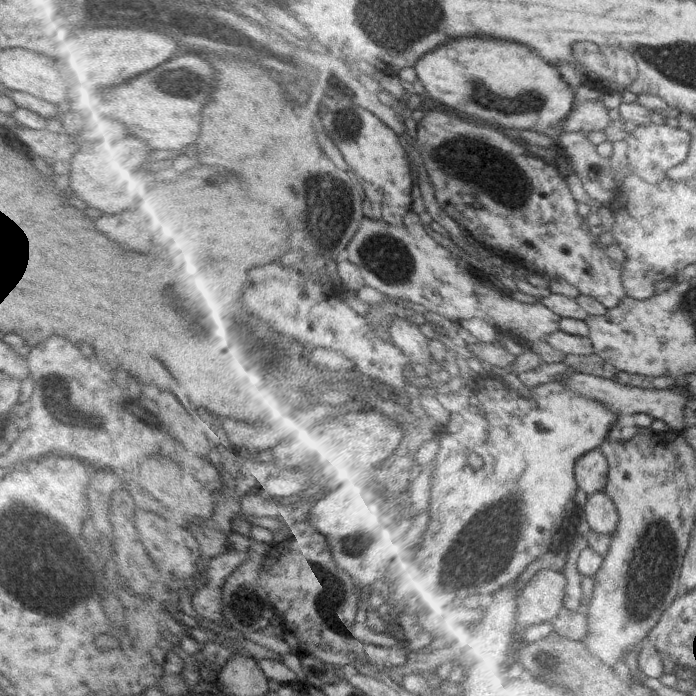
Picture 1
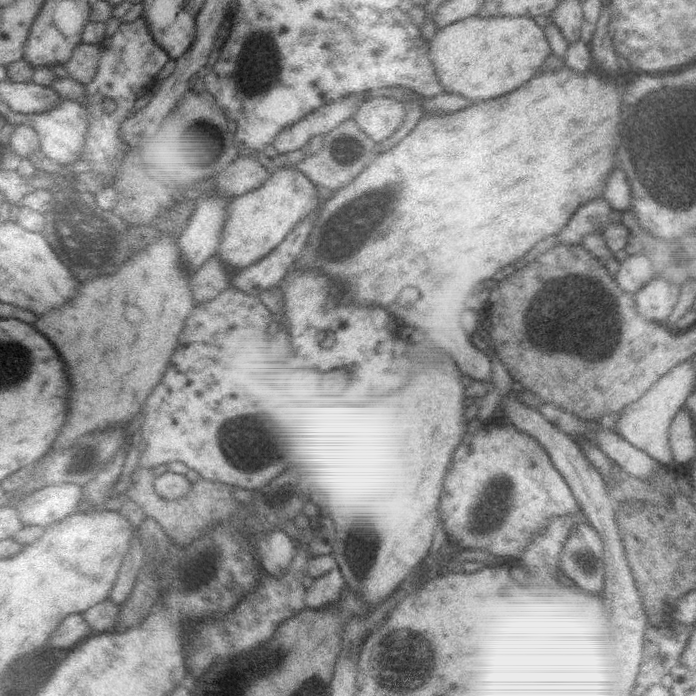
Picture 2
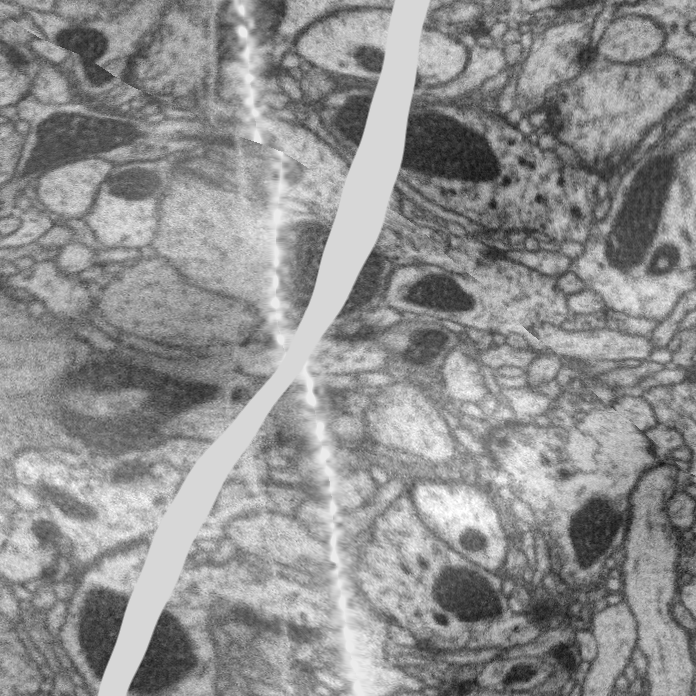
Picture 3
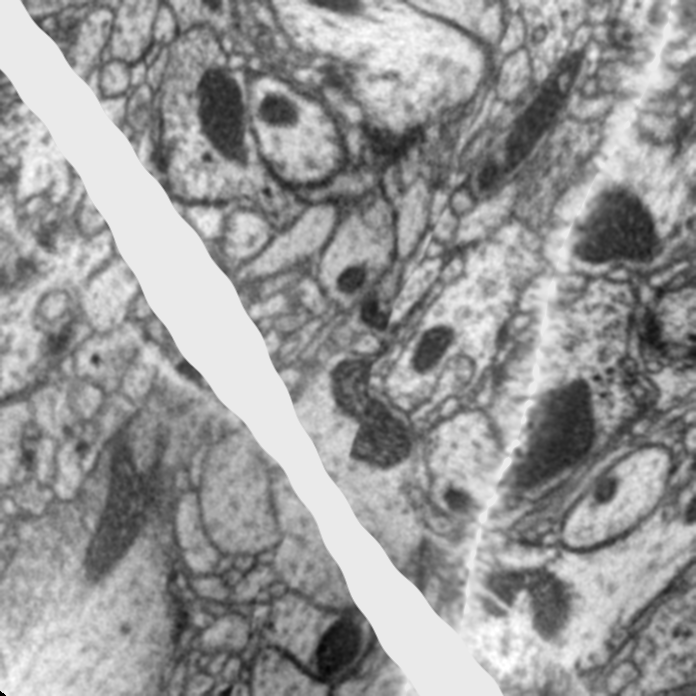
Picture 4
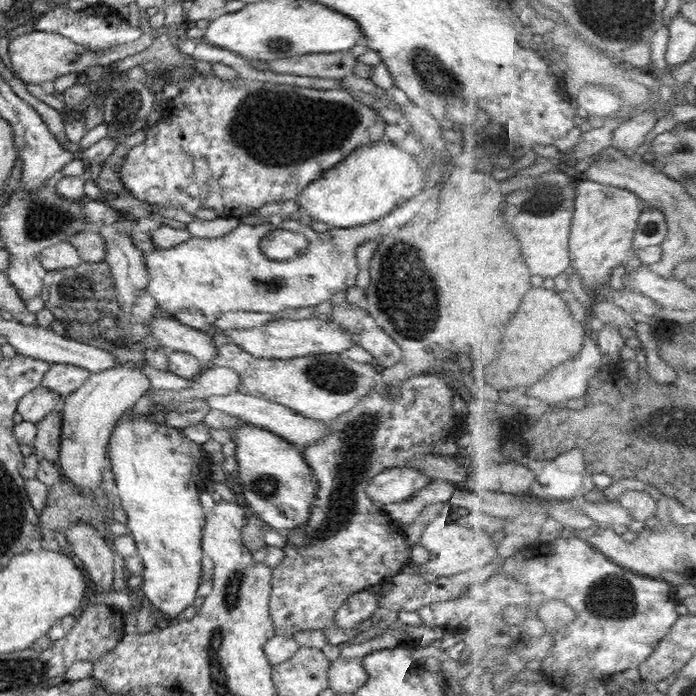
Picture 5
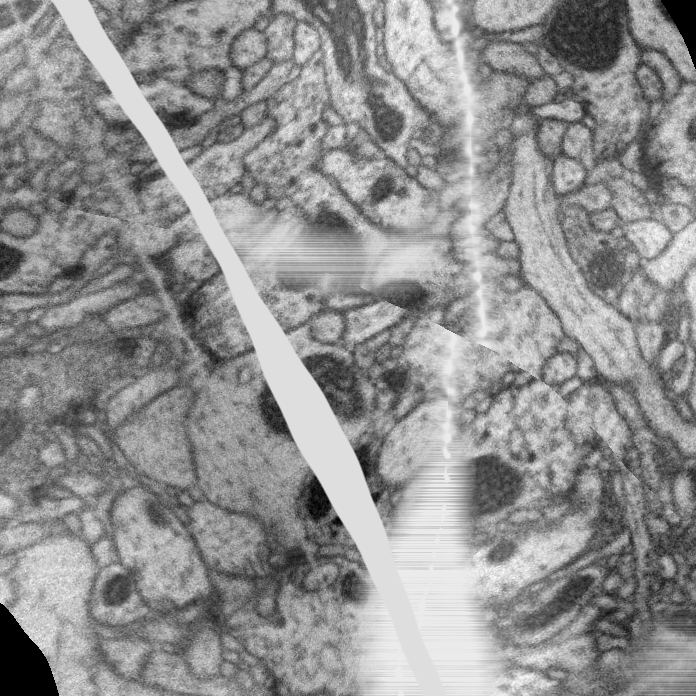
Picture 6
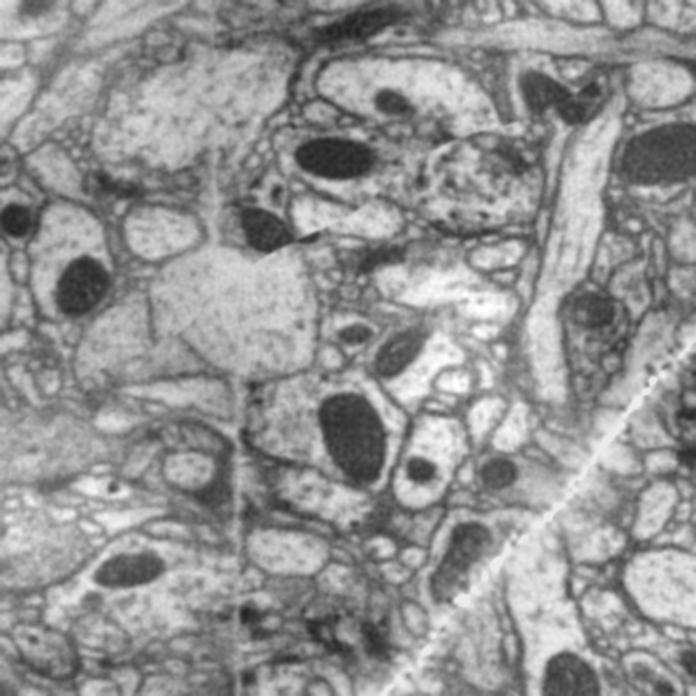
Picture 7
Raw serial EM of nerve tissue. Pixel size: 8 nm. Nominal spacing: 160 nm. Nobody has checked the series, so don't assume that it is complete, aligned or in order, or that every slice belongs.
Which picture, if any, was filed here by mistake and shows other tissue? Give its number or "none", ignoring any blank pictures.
2

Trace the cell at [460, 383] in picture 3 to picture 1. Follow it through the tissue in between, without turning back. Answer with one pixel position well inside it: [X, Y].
[406, 336]

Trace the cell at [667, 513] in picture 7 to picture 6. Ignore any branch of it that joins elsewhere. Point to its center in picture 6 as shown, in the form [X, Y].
[510, 56]

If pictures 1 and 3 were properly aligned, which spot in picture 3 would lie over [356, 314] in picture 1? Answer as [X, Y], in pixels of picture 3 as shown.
[402, 343]

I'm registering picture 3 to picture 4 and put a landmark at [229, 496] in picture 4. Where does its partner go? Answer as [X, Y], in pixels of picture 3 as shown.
[153, 316]

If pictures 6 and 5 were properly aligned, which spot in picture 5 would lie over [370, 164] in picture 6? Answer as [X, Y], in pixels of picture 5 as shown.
[272, 498]

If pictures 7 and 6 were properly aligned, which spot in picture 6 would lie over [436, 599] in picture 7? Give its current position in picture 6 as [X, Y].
[343, 100]

